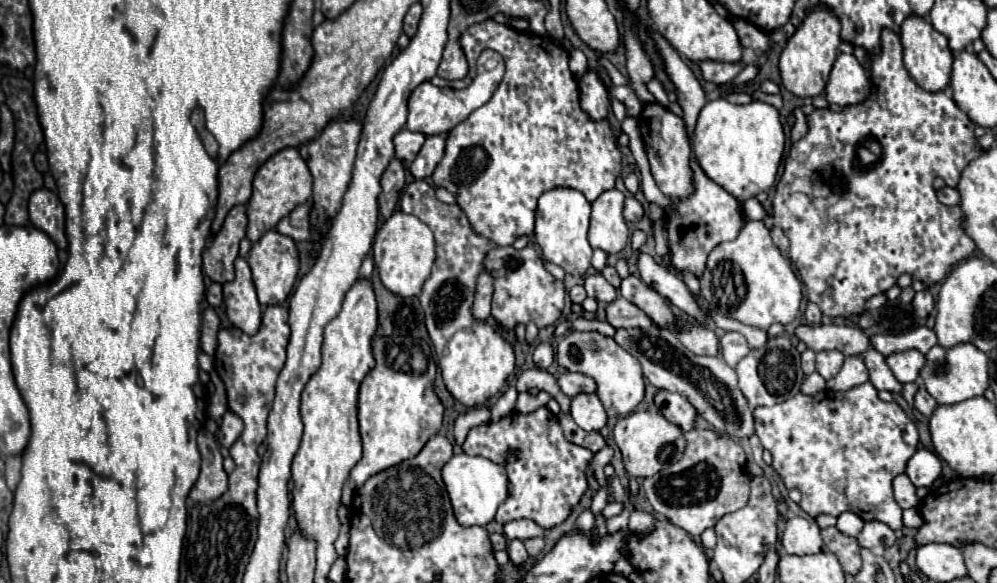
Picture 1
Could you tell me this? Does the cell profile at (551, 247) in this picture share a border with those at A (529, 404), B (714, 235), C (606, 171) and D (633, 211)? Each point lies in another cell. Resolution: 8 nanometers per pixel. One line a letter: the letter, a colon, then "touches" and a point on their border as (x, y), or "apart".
A: apart
B: apart
C: touches (550, 189)
D: apart

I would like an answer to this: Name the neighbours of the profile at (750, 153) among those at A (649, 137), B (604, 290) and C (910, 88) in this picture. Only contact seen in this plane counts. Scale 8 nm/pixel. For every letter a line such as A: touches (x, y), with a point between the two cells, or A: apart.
A: touches (691, 148)
B: apart
C: touches (779, 174)

